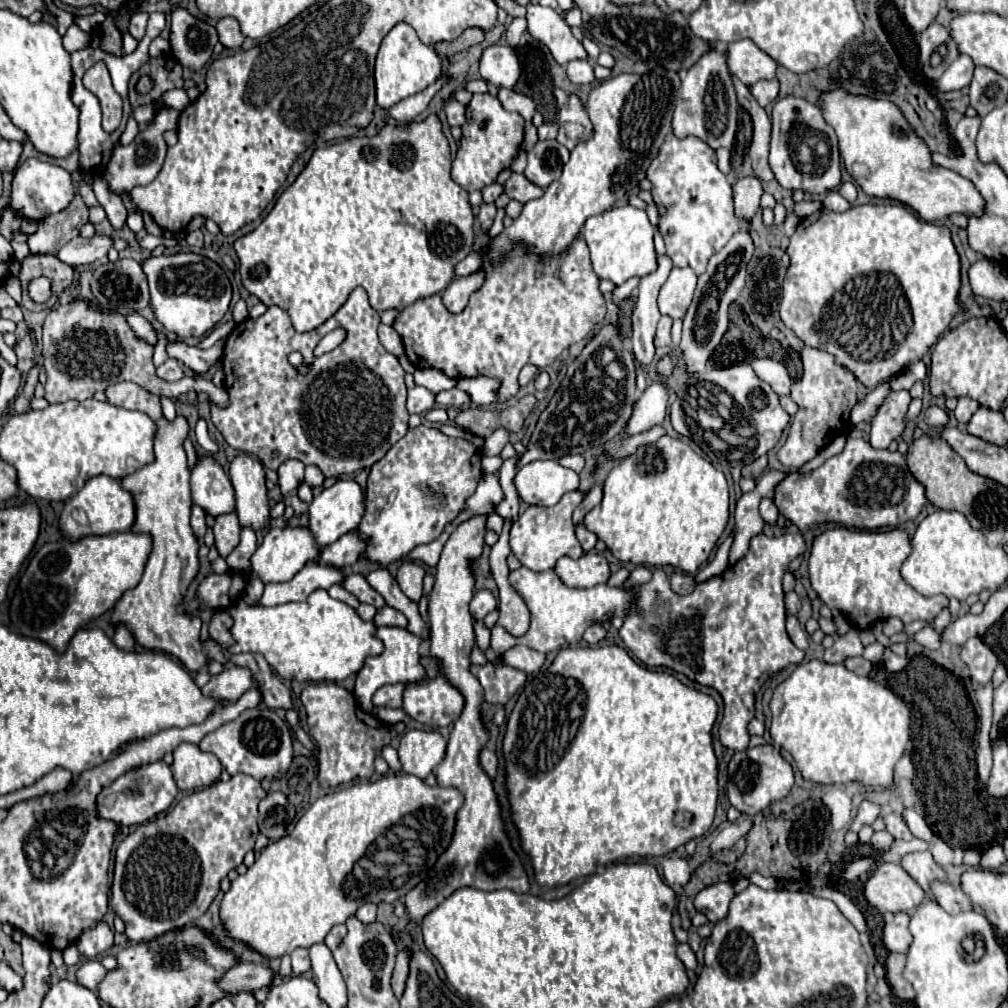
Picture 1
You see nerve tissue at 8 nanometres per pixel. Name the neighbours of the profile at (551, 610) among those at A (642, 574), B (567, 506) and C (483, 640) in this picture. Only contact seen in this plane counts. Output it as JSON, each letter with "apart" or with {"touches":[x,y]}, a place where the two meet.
{"A":{"touches":[630,587]},"B":{"touches":[536,571]},"C":{"touches":[490,637]}}

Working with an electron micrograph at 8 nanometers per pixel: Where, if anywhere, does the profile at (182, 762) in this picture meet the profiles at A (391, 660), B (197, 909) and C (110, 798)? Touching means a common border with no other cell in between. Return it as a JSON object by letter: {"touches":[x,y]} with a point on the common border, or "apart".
{"A":"apart","B":{"touches":[204,786]},"C":{"touches":[174,777]}}

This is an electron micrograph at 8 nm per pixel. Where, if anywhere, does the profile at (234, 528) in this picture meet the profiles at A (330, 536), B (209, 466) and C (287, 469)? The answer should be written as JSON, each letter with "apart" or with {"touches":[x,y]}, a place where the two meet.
{"A":"apart","B":{"touches":[224,513]},"C":"apart"}

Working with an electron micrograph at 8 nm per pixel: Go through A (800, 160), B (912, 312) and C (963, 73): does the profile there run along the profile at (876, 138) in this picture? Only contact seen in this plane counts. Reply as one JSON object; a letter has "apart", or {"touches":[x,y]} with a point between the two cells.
{"A":{"touches":[833,129]},"B":{"touches":[918,215]},"C":"apart"}

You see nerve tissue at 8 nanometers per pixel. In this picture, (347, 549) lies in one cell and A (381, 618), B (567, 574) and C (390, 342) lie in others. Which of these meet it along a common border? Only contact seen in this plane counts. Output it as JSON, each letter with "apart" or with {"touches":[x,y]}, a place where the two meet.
{"A":"apart","B":"apart","C":"apart"}

